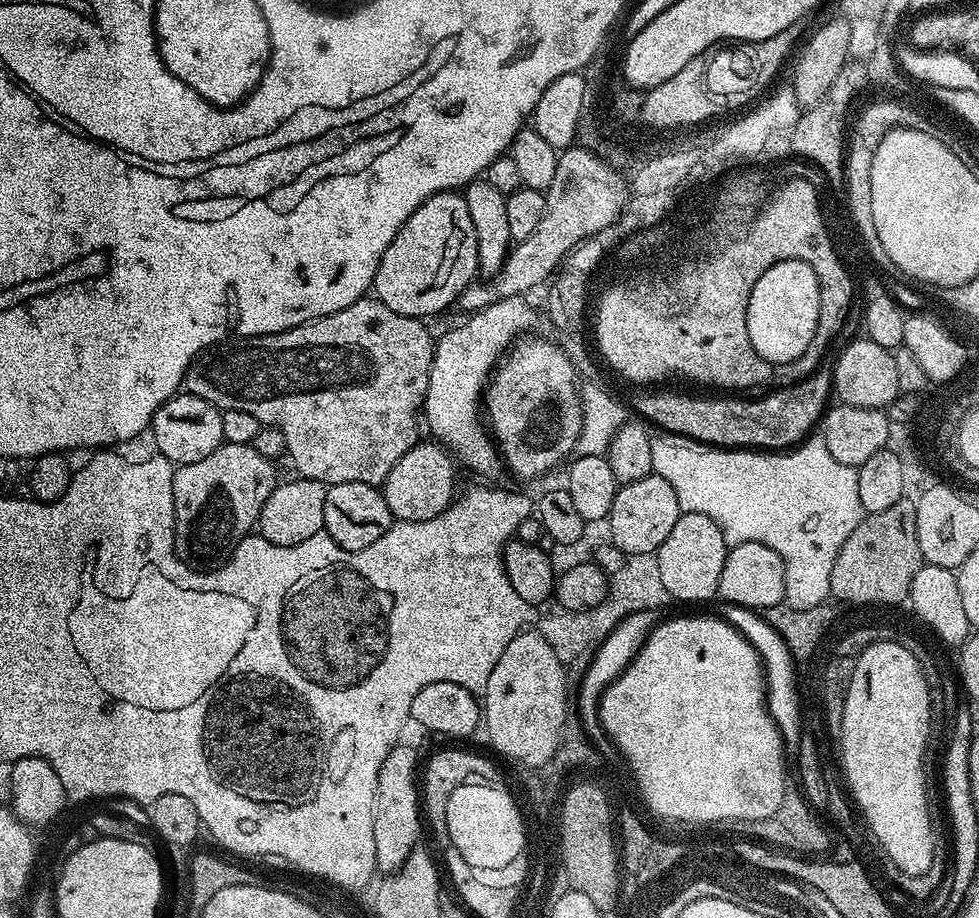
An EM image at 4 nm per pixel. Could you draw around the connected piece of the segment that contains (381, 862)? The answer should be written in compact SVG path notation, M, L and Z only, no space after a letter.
M405 742L386 754L386 762L378 770L378 790L374 810L374 850L376 867L381 873L391 874L402 867L404 859L417 847L422 828L422 792L418 787L418 764L416 752Z

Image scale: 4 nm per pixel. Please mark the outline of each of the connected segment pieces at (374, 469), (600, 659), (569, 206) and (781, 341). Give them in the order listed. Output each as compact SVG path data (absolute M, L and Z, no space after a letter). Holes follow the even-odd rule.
M365 298L354 302L350 306L346 306L346 310L338 310L329 316L323 316L317 320L311 320L305 324L299 324L296 328L287 328L285 332L275 332L269 336L245 336L243 338L233 338L227 342L221 342L203 352L199 356L192 359L192 364L186 370L184 375L184 383L182 385L183 391L189 392L191 396L201 396L206 402L210 402L215 408L219 408L221 412L229 412L230 410L242 410L242 414L254 414L254 418L258 418L261 426L270 428L277 428L282 430L282 438L284 439L284 446L286 449L287 459L292 459L292 464L297 468L299 475L305 480L317 480L322 482L325 486L334 484L341 484L342 482L366 482L367 484L374 484L377 486L383 485L385 478L390 474L390 470L394 470L394 462L398 462L398 458L402 458L402 454L406 454L406 450L413 448L418 443L418 436L416 436L416 419L419 421L422 416L422 409L424 407L424 395L428 389L428 379L430 378L430 366L432 365L432 353L434 351L434 336L428 333L428 328L423 319L415 316L403 316L394 310L390 310L390 306L386 306L382 301L375 298Z
M639 612L630 614L602 641L599 647L591 653L587 661L588 669L579 677L579 695L577 696L577 710L585 734L593 746L609 743L608 734L604 731L600 721L600 700L614 681L623 674L632 663L632 659L640 653L640 647L648 640L649 634L656 629L658 616L656 612ZM592 660L592 661L591 661Z
M573 146L563 149L557 155L554 182L550 182L548 191L544 193L546 210L542 214L542 222L538 222L538 230L534 230L530 238L519 241L509 251L506 262L494 278L481 279L461 290L458 308L464 314L482 310L502 298L528 294L531 288L538 287L545 279L544 284L553 275L560 253L575 244L581 236L589 238L597 233L615 216L621 198L617 169L588 151L592 150L584 146Z
M783 260L761 272L750 294L746 326L754 350L773 366L794 362L810 346L818 326L820 283L814 270L801 260Z

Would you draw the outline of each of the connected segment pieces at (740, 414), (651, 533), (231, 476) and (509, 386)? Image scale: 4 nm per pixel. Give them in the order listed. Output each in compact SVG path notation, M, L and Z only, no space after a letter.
M821 366L807 376L802 382L791 384L788 388L768 390L765 396L757 400L735 400L732 394L716 394L716 442L713 448L726 448L729 450L788 450L793 446L809 439L812 427L821 423L822 417L829 407L828 395L834 392L834 376L827 367Z
M650 475L638 478L638 482L619 485L614 494L614 506L610 506L610 514L606 527L610 535L610 543L622 550L627 557L638 554L654 554L666 542L670 530L674 530L674 522L680 517L678 494L674 494L674 486L666 482L666 478Z
M223 443L207 458L179 465L173 471L174 546L181 561L211 570L232 557L236 543L257 527L262 506L277 486L272 464L250 444Z
M525 335L507 349L482 396L482 408L487 419L492 419L490 435L499 455L520 480L532 480L555 464L563 465L576 452L584 417L575 365L559 344L536 335Z

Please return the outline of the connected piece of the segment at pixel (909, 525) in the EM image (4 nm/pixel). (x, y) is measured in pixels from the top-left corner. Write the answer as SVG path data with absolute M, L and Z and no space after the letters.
M899 500L887 510L878 510L865 515L854 526L854 531L842 550L838 550L836 572L832 572L832 588L840 596L851 600L897 600L906 590L924 564L924 555L918 546L918 518L915 500Z

